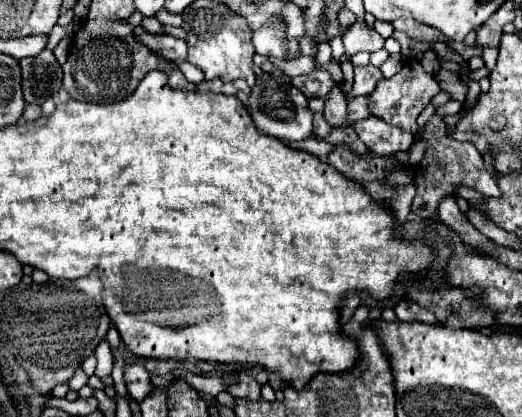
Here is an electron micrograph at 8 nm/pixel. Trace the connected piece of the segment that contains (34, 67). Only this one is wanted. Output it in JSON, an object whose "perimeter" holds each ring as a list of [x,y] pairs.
{"perimeter":[[[42,49],[36,57],[22,59],[20,67],[26,103],[42,105],[44,99],[52,97],[52,93],[62,87],[62,67],[56,63],[50,49]]]}

